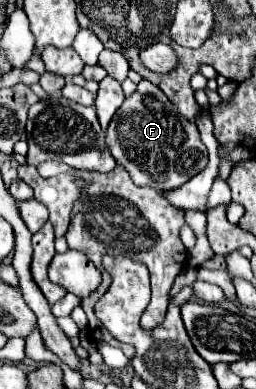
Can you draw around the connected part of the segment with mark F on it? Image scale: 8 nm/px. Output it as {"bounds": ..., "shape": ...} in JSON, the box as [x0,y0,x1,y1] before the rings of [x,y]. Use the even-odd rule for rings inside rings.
{"bounds":[107,79,207,193],"shape":[[[145,79],[137,85],[137,91],[131,97],[127,97],[119,107],[119,111],[113,115],[107,127],[107,145],[115,161],[121,163],[131,173],[131,179],[137,185],[151,185],[159,193],[181,187],[185,181],[201,173],[207,165],[207,147],[199,137],[197,125],[185,119],[157,85]]]}

